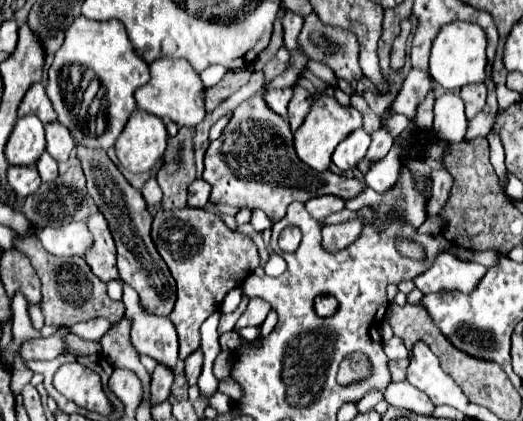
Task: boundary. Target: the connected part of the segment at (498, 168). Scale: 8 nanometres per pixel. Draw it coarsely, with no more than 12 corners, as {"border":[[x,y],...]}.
{"border":[[493,132],[487,140],[491,144],[491,164],[495,168],[501,190],[505,192],[505,156],[503,156],[501,140]]}

